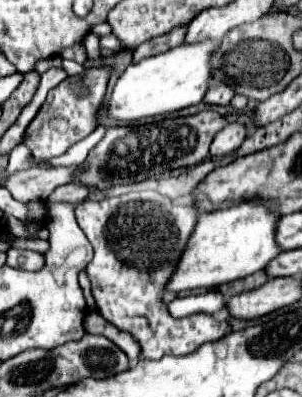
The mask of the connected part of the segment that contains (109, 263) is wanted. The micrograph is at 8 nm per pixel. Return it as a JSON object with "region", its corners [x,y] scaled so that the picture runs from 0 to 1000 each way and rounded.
{"region":[[[384,466],[334,506],[281,504],[248,521],[248,547],[295,612],[308,617],[308,652],[281,673],[301,708],[301,733],[321,758],[328,788],[387,829],[421,834],[467,874],[460,904],[533,904],[540,894],[626,894],[672,864],[719,859],[758,839],[745,809],[719,809],[699,793],[652,788],[606,804],[573,804],[553,773],[533,763],[546,713],[586,673],[586,657],[619,617],[619,602],[652,562],[652,526],[639,516],[586,516],[513,481],[444,481],[427,466]]]}

